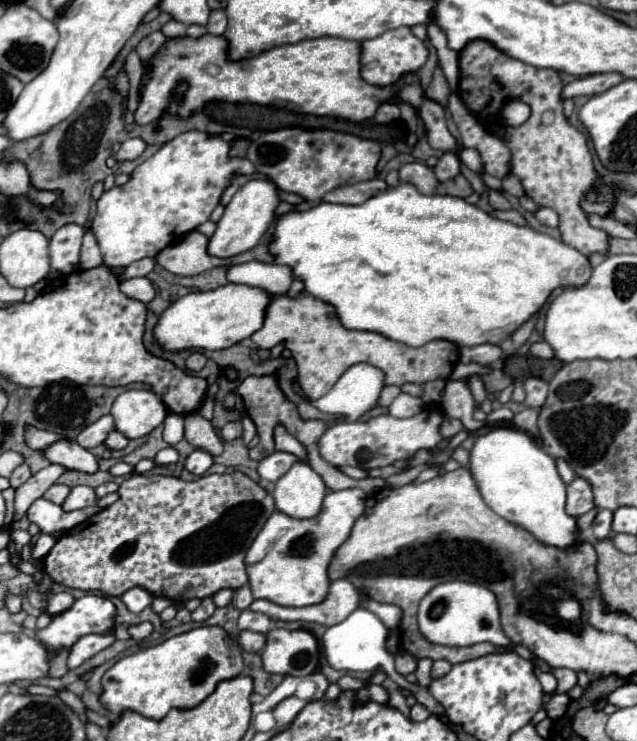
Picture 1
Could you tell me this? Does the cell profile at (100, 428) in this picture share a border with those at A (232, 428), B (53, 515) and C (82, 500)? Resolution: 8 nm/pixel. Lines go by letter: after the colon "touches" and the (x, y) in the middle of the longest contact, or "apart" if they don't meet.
A: apart
B: apart
C: apart

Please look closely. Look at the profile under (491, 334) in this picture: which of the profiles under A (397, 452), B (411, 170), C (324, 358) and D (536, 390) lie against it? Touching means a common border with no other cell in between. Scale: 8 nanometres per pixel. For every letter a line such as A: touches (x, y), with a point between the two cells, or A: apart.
A: apart
B: touches (417, 188)
C: touches (374, 331)
D: apart

